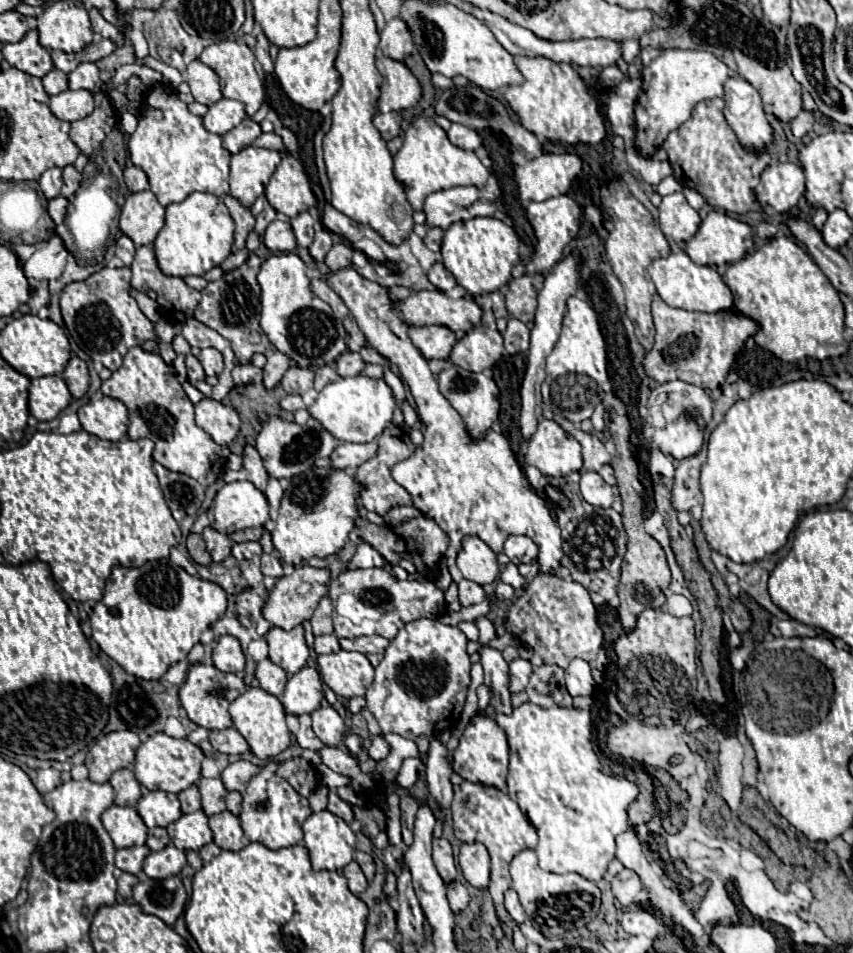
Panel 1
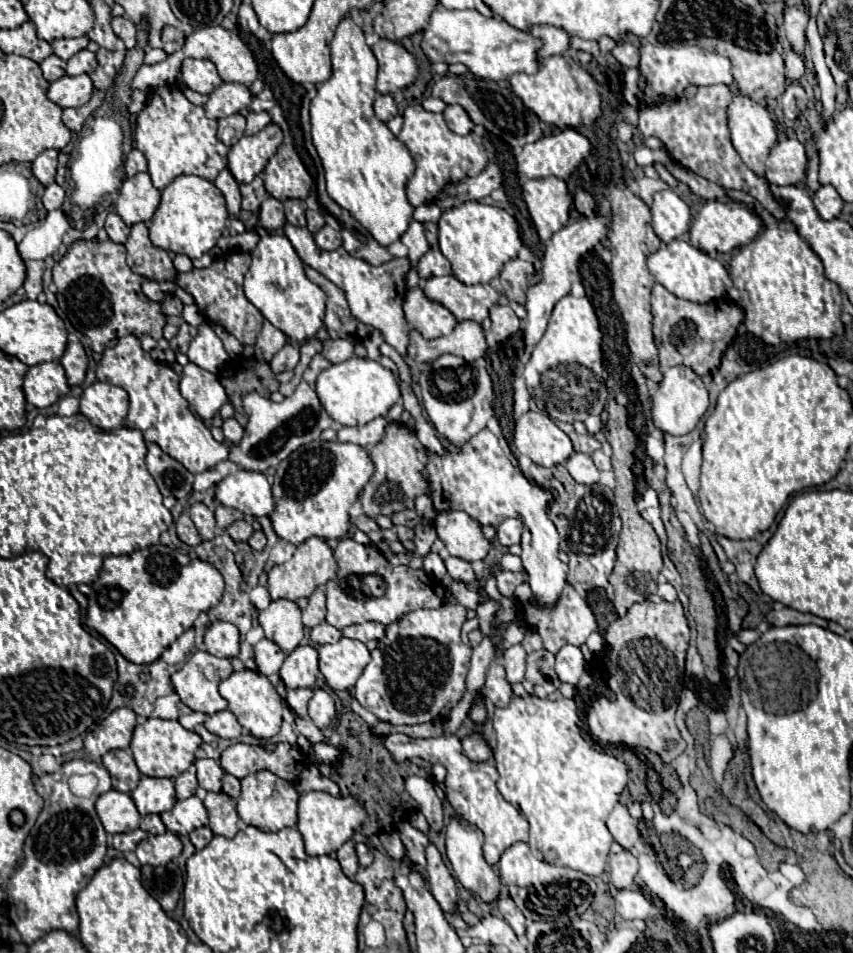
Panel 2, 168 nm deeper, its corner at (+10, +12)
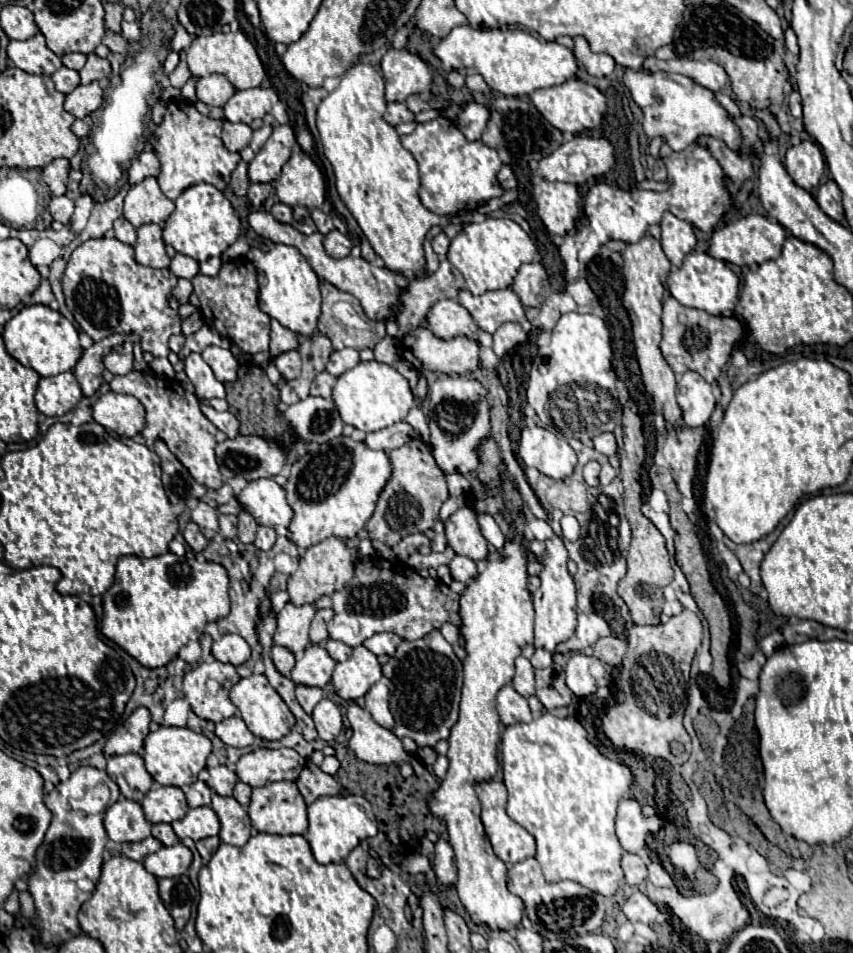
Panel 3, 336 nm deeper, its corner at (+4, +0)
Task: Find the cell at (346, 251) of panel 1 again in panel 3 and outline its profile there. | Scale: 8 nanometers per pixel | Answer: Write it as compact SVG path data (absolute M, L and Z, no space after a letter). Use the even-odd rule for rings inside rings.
M332 230L324 236L324 248L326 248L328 256L338 260L338 258L346 258L350 254L352 242L344 234L340 234L338 230Z

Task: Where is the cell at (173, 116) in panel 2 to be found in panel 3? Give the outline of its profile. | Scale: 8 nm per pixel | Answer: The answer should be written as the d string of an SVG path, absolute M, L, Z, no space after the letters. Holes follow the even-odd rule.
M170 102L166 106L166 114L162 122L156 126L150 144L154 148L154 154L160 160L160 176L158 184L166 198L176 200L180 192L184 192L188 186L206 182L216 186L218 190L226 190L230 182L230 174L242 160L240 154L232 154L222 144L222 120L212 120L208 116L202 116L194 104L188 102Z

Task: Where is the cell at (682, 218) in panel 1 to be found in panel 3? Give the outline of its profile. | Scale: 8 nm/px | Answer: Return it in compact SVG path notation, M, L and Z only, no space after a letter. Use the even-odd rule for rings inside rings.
M666 212L662 222L662 250L674 266L682 266L682 260L696 246L696 234L690 222Z

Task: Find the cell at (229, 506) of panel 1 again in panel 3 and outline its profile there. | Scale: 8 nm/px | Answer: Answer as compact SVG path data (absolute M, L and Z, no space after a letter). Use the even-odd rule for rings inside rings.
M254 480L236 494L236 500L244 506L260 526L286 530L292 520L292 508L286 502L284 488L274 480Z

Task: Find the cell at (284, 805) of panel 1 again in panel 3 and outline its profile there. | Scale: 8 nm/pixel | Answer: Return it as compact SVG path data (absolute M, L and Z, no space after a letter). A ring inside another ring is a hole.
M270 782L262 788L254 788L248 804L248 816L256 832L288 836L288 834L306 834L308 828L306 804L296 788L296 782Z

